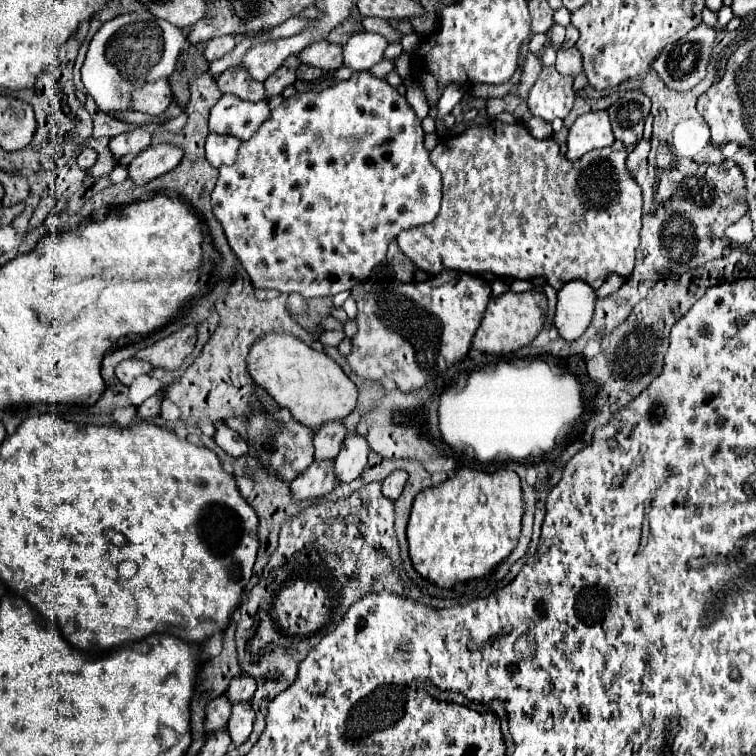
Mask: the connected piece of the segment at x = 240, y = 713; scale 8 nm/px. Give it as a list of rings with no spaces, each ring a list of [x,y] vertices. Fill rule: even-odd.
[[[251,702],[233,704],[233,714],[227,724],[227,732],[229,732],[235,746],[243,744],[249,738],[251,728],[253,728],[253,720],[255,720],[255,712],[253,712]]]

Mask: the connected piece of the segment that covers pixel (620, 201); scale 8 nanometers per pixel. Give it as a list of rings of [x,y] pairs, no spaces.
[[[495,120],[493,124],[483,126],[483,128],[481,126],[467,128],[463,134],[439,142],[435,146],[435,150],[431,152],[431,162],[433,162],[433,166],[437,166],[437,170],[441,172],[441,178],[443,178],[443,202],[441,202],[441,210],[439,210],[437,218],[431,224],[401,232],[397,236],[397,244],[403,250],[403,254],[409,260],[413,260],[413,264],[427,274],[435,274],[435,272],[441,272],[447,268],[447,270],[465,272],[465,274],[491,272],[495,276],[509,276],[509,278],[519,278],[519,280],[533,280],[535,276],[541,276],[555,290],[561,290],[571,280],[583,280],[593,290],[597,290],[609,272],[617,272],[619,276],[629,278],[635,268],[635,252],[639,248],[639,234],[641,234],[641,188],[629,174],[625,160],[627,160],[625,150],[613,152],[611,148],[605,148],[605,150],[593,150],[593,152],[585,154],[581,160],[569,162],[565,156],[561,156],[559,146],[551,138],[545,138],[545,140],[533,138],[529,134],[529,130],[525,128],[525,124],[521,124],[521,122],[505,124],[501,120]]]

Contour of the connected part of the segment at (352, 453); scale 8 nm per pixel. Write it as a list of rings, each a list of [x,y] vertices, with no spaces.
[[[349,434],[343,442],[343,448],[335,460],[335,470],[337,470],[337,480],[339,482],[351,482],[355,480],[363,468],[367,466],[369,458],[369,444],[363,436],[359,434]]]

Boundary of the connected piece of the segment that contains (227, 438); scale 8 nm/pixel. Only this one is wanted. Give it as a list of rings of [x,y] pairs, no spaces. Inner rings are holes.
[[[217,424],[215,442],[217,442],[217,446],[221,446],[231,456],[243,456],[243,454],[247,454],[247,442],[237,432],[233,432],[231,428],[227,428],[225,424]]]

